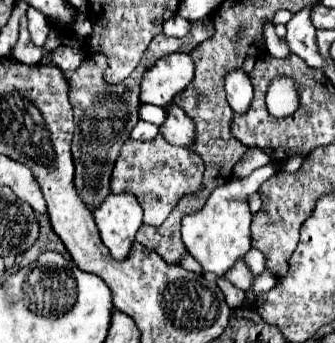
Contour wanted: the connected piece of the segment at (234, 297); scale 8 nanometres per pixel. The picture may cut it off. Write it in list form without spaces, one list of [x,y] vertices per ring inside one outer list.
[[[222,277],[222,279],[218,279],[218,287],[222,289],[222,293],[224,293],[226,303],[228,303],[228,307],[230,307],[230,309],[234,309],[234,307],[238,307],[238,305],[242,305],[242,303],[244,303],[244,291],[236,289],[234,285],[230,285],[224,277]]]

